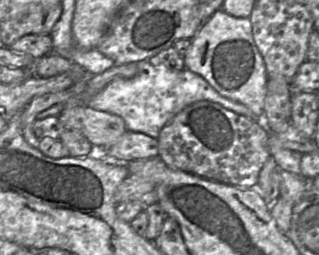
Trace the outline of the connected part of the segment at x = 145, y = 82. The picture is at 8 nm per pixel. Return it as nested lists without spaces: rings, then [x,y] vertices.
[[[149,61],[137,62],[137,74],[130,78],[117,78],[96,95],[87,98],[84,105],[96,110],[121,117],[130,132],[142,133],[152,138],[160,135],[164,126],[187,106],[199,102],[217,103],[227,110],[255,119],[245,105],[221,96],[204,78],[188,69],[169,70],[153,66]]]

